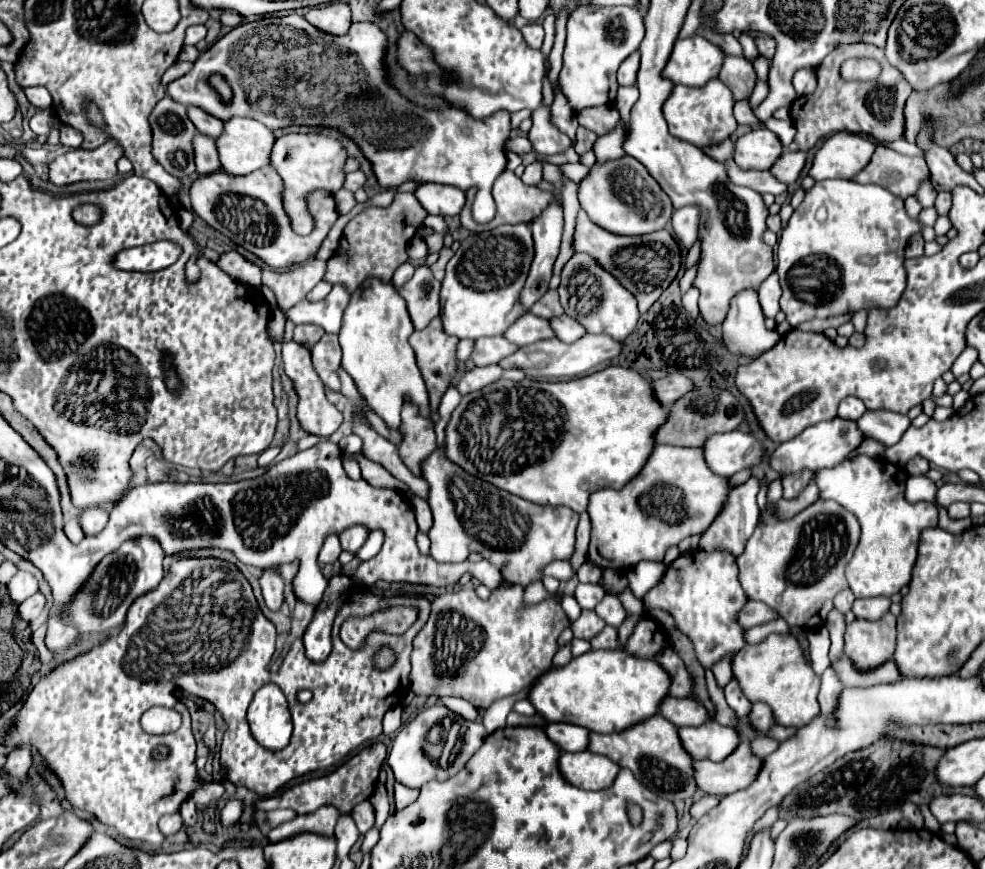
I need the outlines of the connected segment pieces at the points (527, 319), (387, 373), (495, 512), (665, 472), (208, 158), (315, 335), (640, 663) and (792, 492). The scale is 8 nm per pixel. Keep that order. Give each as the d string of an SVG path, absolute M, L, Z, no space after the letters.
M528 313L528 315L518 317L516 323L512 323L512 325L504 331L504 337L506 337L510 343L514 343L514 345L524 347L524 345L542 341L542 339L554 337L554 331L552 331L552 327L550 327L550 323L548 323L546 319Z
M368 279L364 285L368 287L350 299L344 313L344 325L340 331L340 347L344 353L342 369L354 379L368 407L378 413L390 429L400 427L400 411L406 403L406 397L412 405L418 407L420 415L437 422L440 416L430 409L428 389L416 365L414 351L408 343L414 327L408 317L404 299L400 299L398 291L390 283Z
M434 451L434 455L430 455L424 461L422 471L424 471L424 479L430 483L428 503L434 513L434 525L428 537L430 537L430 555L436 561L446 561L446 563L466 561L468 555L476 551L494 567L498 567L508 583L520 583L526 587L544 577L542 571L550 561L570 559L570 555L574 553L578 513L570 511L570 507L542 507L522 497L516 497L512 493L500 491L490 483L478 481L472 475L466 475L464 469L460 469L458 465L450 463L444 457L444 451Z
M656 445L642 471L622 489L600 489L590 495L592 521L588 559L606 569L630 569L638 561L662 561L668 547L688 535L700 535L720 513L730 487L704 463L702 449Z
M202 133L194 135L194 161L196 161L196 171L200 175L208 175L220 169L220 159L218 159L214 139Z
M298 325L294 329L294 341L302 343L306 349L312 349L312 345L324 335L324 329L320 325Z
M600 649L574 657L570 663L562 667L550 667L548 671L544 671L532 683L528 691L528 701L550 723L574 723L596 733L618 733L642 719L656 715L660 701L668 695L668 687L670 687L670 675L656 661L634 657L624 649L614 649L614 651Z
M802 471L802 473L796 473L796 475L788 475L786 479L782 479L782 485L784 485L784 499L794 499L800 495L800 491L808 485L812 473L810 471Z

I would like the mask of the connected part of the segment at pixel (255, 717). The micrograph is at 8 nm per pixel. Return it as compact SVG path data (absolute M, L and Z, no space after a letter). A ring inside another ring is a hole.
M268 683L256 691L248 707L248 723L252 737L266 749L282 749L292 735L292 719L284 693Z

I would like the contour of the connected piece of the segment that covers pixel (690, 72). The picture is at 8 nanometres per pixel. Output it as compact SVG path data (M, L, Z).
M704 37L678 39L662 69L662 77L686 87L702 87L718 75L722 59L722 49Z

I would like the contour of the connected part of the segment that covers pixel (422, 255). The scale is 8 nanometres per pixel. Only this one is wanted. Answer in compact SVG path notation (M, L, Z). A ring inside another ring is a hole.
M416 235L410 243L408 243L408 257L410 257L410 261L412 263L416 263L416 261L420 261L420 259L426 259L426 243L424 243L424 239L420 237L420 235Z

